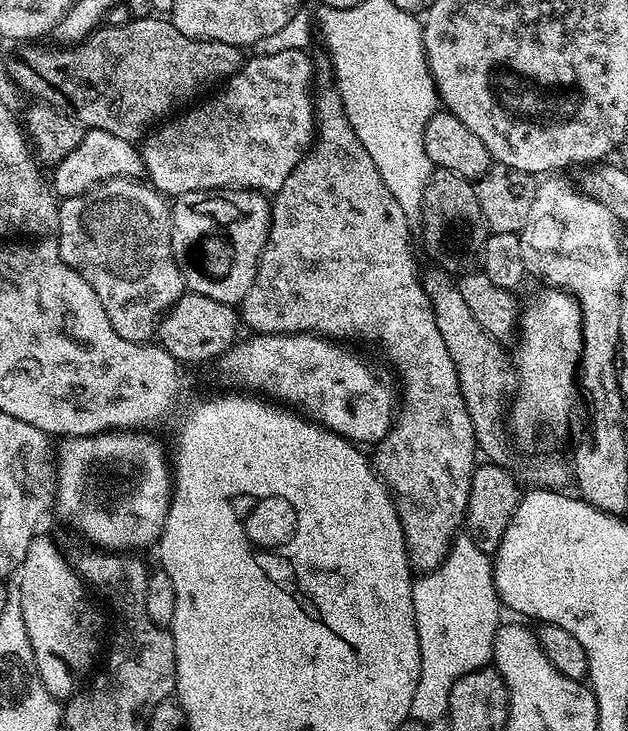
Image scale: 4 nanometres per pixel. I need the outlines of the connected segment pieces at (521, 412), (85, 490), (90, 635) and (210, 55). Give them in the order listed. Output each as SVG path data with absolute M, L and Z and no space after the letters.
M555 286L543 289L528 305L523 305L518 316L518 337L516 353L512 352L510 364L514 369L514 395L510 400L510 417L506 426L520 440L532 440L536 428L564 428L572 416L576 404L578 408L578 365L580 351L584 345L580 307L575 298Z
M109 430L99 432L93 436L69 436L59 441L54 452L54 512L61 516L78 535L84 540L89 540L91 547L96 550L107 550L110 552L127 552L140 550L136 548L148 548L160 539L160 532L164 529L168 507L172 501L172 485L174 483L174 472L170 467L170 456L164 448L151 436L148 430Z
M37 534L33 536L30 546L26 546L26 558L20 564L18 569L18 577L20 576L20 596L18 596L18 603L22 606L22 622L26 622L26 634L30 638L30 646L34 654L34 667L38 678L42 682L42 686L46 686L46 690L52 695L54 700L61 702L67 701L69 698L76 695L80 684L84 680L84 675L92 668L92 663L96 660L96 651L100 648L100 624L96 621L96 608L88 601L90 595L89 589L86 587L83 580L80 579L80 573L76 571L75 567L67 560L66 557L60 553L60 548L48 536Z
M156 14L147 15L141 20L129 18L124 24L101 26L85 40L71 46L43 48L43 43L40 42L25 43L21 47L24 49L20 52L20 61L16 64L16 70L14 69L16 84L37 101L66 113L85 129L106 130L106 134L114 134L114 138L139 141L142 133L149 127L148 123L152 123L152 126L159 125L169 115L167 112L171 108L180 110L191 105L199 92L207 93L221 82L227 81L242 63L241 49L237 45L217 40L195 40L182 34L182 30L172 25L171 19L161 18Z

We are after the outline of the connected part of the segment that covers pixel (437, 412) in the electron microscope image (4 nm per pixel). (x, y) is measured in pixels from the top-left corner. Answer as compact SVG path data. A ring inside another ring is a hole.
M331 83L324 84L315 89L312 110L316 113L316 130L311 148L290 170L290 178L282 182L282 186L274 194L271 201L272 221L268 237L264 243L264 249L260 255L260 261L256 264L256 277L246 294L246 298L238 305L238 315L245 329L253 333L265 336L266 334L294 334L295 332L311 332L318 336L326 336L337 342L353 342L352 340L369 340L372 344L380 344L384 356L396 367L400 375L398 380L399 396L398 411L392 421L392 428L384 438L374 445L370 460L374 465L384 485L391 491L396 503L396 513L404 531L404 546L408 551L408 563L412 565L417 573L433 572L450 550L453 540L456 539L464 523L464 511L470 494L470 478L472 470L478 463L478 449L476 446L476 435L474 426L470 422L470 414L466 410L466 402L460 393L458 374L454 370L454 362L450 362L450 354L446 350L446 342L442 342L442 334L438 334L438 326L434 322L432 307L428 296L424 292L421 273L416 273L416 260L412 257L412 244L408 241L408 224L410 218L401 206L394 200L394 196L383 185L379 177L378 169L374 161L366 152L366 147L358 140L350 122L347 121L346 110L343 109L342 98L339 91Z

